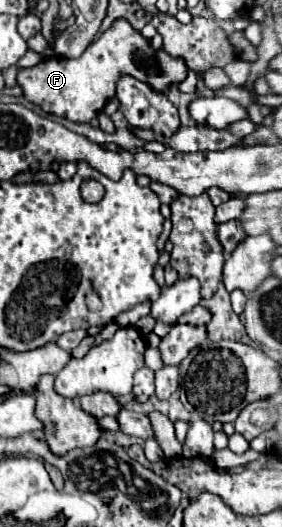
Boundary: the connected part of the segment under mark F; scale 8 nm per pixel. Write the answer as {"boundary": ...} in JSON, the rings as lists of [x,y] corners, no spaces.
{"boundary":[[[117,19],[85,49],[79,59],[53,57],[31,69],[19,69],[17,83],[23,89],[23,97],[39,105],[45,113],[53,113],[75,123],[89,123],[103,111],[105,103],[115,97],[115,83],[121,75],[133,75],[139,81],[153,85],[153,89],[163,91],[165,87],[185,79],[187,65],[179,57],[169,57],[163,49],[153,51],[139,31],[135,31],[125,19]]]}

